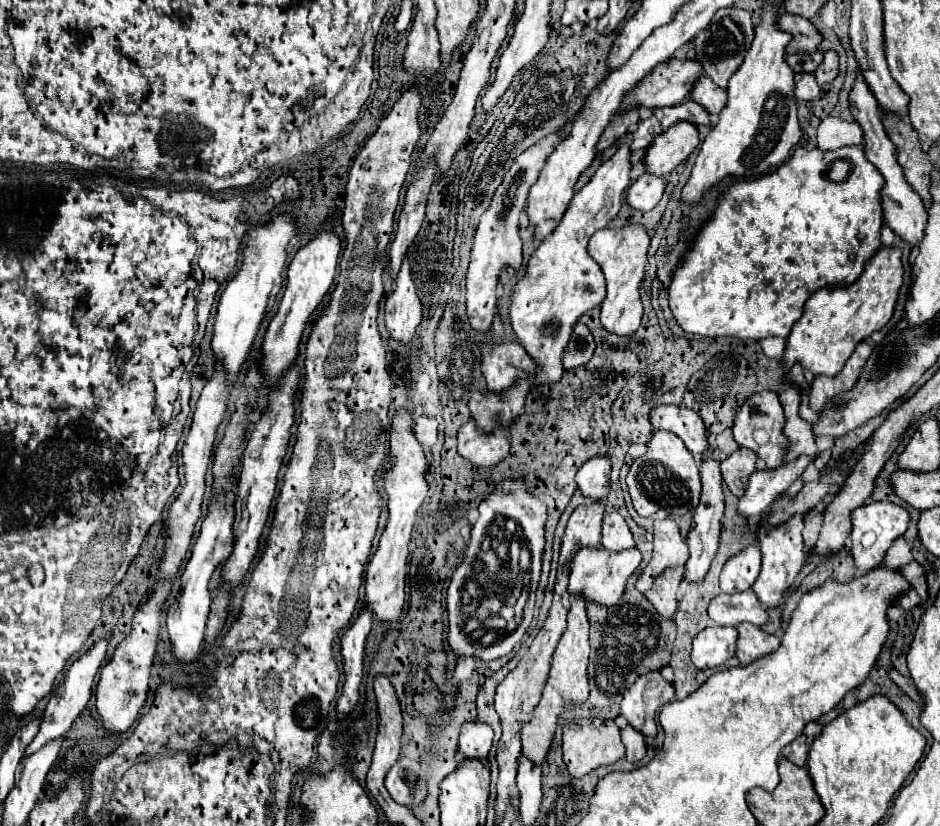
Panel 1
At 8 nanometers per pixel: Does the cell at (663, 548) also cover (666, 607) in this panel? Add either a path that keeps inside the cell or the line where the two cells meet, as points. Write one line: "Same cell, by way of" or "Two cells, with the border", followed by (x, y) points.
Two cells, with the border (646, 595), (646, 592), (650, 591), (650, 588), (654, 583), (655, 577), (658, 576), (659, 573), (662, 573), (663, 569), (669, 567), (684, 567)

